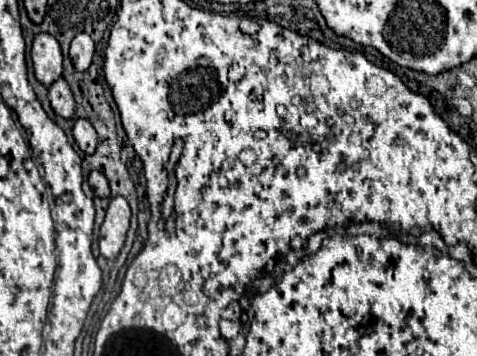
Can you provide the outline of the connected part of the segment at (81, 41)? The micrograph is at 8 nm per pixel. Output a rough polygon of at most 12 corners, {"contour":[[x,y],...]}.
{"contour":[[76,34],[70,44],[70,60],[84,72],[94,56],[94,40]]}

